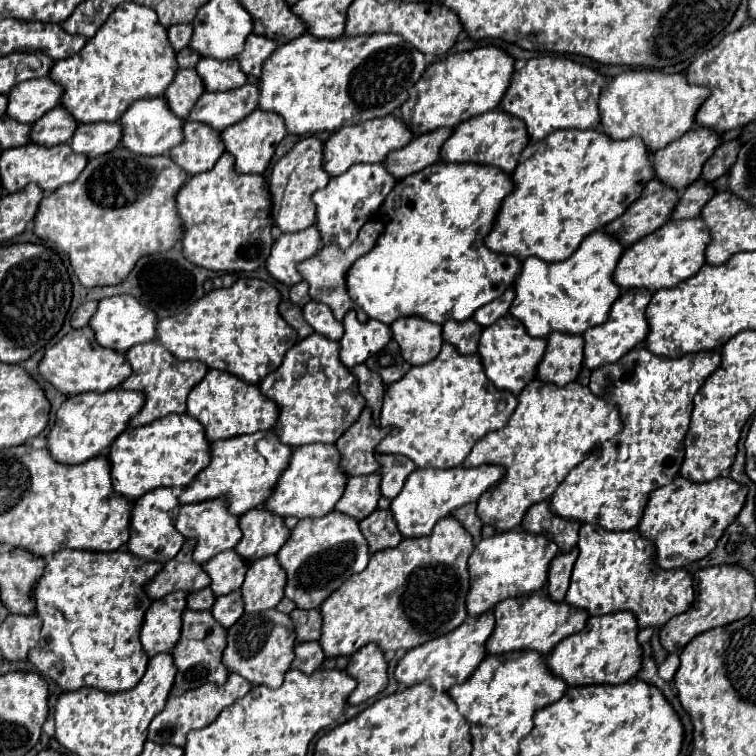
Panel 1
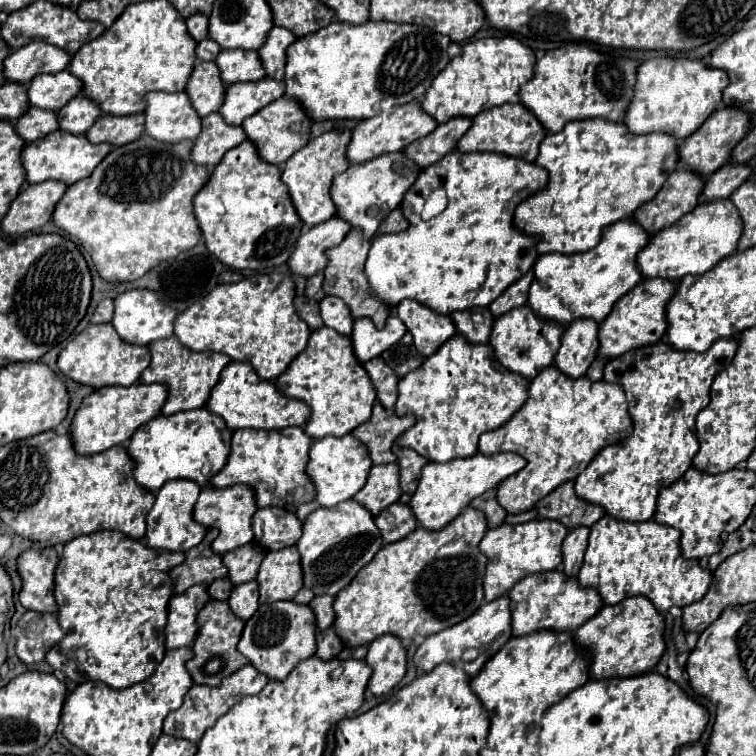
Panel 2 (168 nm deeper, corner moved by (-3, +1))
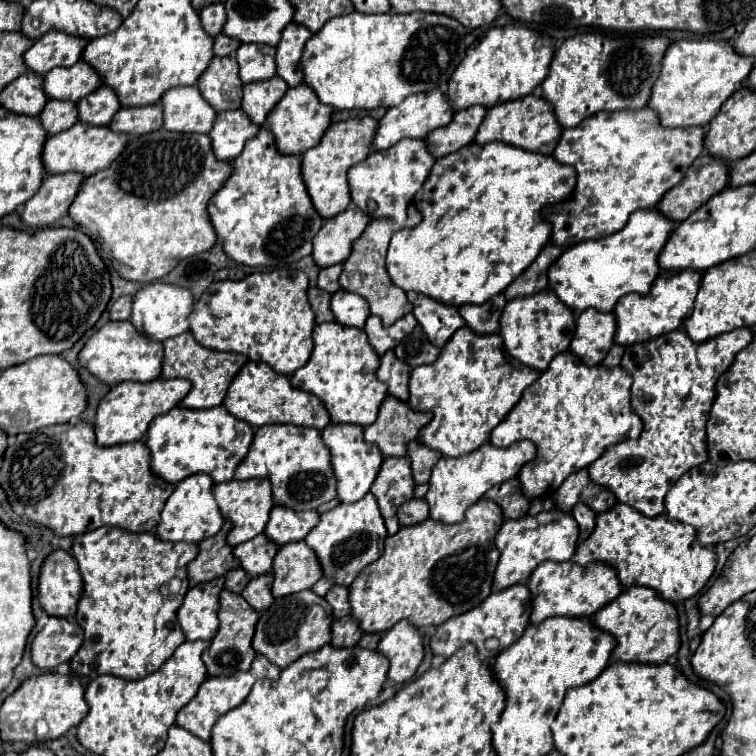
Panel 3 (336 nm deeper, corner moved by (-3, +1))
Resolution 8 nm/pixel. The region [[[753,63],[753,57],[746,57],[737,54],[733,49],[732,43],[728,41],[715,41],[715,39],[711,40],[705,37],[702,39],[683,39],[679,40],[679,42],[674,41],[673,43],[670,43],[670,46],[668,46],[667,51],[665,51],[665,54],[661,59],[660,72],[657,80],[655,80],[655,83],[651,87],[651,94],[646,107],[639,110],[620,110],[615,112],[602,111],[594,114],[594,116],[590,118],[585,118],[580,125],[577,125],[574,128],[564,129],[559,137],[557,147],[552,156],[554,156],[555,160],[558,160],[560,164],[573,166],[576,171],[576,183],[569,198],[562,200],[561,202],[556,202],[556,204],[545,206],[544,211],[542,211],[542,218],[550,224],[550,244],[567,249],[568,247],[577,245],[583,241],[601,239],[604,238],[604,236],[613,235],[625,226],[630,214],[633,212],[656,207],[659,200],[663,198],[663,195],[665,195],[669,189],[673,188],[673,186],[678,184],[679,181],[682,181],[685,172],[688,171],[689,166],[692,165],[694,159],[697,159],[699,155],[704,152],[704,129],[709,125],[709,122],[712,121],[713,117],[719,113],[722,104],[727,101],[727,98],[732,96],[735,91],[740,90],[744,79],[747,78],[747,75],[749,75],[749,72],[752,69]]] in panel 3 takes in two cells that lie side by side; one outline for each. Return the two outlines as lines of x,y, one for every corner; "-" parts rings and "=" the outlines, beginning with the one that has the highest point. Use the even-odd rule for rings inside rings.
705,37
674,41
661,59
660,72
651,87
646,107
657,113
659,124
666,128
706,128
727,98
740,90
753,63
753,57
737,54
728,41
715,41
=
647,107
639,110
602,111
585,118
574,128
564,129
552,156
560,164
573,166
576,183
569,198
545,206
542,211
542,218
550,224
550,244
567,249
583,241
613,235
625,226
633,212
656,207
663,195
682,181
694,159
704,152
704,129
702,126
666,128
659,124
657,113

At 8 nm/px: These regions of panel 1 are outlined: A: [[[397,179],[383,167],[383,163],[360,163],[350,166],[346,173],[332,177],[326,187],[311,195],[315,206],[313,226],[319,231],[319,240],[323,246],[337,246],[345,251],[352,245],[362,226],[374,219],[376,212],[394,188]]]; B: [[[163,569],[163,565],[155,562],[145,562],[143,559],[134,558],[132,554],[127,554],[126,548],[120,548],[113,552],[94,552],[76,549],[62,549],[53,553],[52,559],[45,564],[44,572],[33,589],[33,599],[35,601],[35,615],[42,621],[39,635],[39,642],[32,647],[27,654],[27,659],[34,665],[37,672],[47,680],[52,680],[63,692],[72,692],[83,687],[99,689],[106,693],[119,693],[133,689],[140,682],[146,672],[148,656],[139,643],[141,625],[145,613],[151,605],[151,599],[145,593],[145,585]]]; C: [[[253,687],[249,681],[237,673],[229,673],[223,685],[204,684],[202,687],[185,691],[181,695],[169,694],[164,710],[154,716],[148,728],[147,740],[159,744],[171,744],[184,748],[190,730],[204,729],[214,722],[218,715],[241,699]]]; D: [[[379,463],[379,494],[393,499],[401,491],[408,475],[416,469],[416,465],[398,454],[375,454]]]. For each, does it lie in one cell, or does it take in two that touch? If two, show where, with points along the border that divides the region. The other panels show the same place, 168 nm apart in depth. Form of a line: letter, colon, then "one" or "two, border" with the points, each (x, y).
A: one
B: one
C: one
D: one

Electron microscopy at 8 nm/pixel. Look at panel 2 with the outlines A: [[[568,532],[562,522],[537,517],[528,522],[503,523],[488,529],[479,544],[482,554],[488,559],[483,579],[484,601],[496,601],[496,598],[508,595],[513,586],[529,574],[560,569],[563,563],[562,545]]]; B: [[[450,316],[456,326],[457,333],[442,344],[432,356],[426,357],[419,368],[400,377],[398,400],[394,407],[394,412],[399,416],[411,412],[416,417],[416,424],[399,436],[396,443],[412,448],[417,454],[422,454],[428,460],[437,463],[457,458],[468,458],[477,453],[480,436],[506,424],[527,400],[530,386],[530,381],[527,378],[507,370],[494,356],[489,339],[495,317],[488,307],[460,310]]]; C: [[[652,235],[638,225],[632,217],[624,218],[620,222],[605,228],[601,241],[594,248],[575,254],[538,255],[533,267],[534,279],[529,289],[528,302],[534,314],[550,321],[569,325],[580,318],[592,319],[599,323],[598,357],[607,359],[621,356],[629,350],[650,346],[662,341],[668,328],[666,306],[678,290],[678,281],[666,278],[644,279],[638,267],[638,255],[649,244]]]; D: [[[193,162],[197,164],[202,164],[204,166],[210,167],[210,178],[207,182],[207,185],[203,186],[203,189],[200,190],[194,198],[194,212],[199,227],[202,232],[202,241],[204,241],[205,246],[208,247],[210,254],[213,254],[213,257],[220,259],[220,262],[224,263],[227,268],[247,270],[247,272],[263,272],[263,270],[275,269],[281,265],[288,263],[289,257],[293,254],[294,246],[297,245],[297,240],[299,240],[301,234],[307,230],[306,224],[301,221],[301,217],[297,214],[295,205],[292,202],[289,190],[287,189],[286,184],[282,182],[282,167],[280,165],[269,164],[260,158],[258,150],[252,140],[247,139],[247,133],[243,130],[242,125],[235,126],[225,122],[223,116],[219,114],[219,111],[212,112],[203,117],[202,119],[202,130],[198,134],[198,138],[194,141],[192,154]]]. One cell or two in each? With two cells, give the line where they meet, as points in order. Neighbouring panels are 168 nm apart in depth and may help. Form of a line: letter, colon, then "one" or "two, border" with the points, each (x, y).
A: one
B: two, border (457, 333), (460, 333), (471, 343), (488, 343)
C: two, border (644, 280), (639, 281), (629, 289), (612, 306), (600, 323)
D: two, border (248, 139), (233, 147), (211, 168)

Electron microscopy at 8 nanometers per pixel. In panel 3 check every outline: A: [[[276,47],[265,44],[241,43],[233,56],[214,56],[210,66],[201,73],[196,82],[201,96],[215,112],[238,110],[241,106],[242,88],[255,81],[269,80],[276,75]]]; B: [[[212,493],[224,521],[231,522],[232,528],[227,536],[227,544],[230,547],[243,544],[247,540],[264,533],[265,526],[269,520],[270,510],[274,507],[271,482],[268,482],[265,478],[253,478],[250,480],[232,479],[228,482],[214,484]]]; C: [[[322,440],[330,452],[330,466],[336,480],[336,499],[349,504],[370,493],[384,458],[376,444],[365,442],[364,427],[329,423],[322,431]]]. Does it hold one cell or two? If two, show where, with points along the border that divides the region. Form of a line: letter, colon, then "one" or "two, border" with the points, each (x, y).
A: two, border (233, 55), (237, 65), (238, 77), (244, 84)
B: one
C: one

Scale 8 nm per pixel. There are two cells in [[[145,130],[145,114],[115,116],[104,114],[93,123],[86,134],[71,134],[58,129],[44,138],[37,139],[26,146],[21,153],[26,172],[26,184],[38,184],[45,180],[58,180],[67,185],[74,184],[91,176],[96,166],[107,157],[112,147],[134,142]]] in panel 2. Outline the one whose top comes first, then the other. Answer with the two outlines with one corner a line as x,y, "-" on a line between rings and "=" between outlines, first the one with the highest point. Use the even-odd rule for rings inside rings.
104,114
93,123
86,133
88,142
92,144
108,143
112,147
123,146
134,142
145,130
145,114
115,116
=
58,129
44,138
37,139
26,146
21,153
26,172
26,184
38,184
45,180
58,180
67,185
74,184
85,177
91,176
96,166
107,157
112,144
92,144
86,134
71,134

